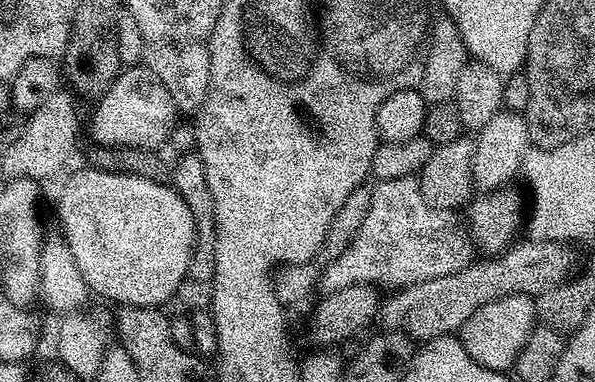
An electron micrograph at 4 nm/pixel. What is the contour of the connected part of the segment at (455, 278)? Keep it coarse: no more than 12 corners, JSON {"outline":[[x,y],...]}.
{"outline":[[517,241],[482,266],[403,287],[379,321],[456,334],[482,304],[573,273],[563,242]]}

